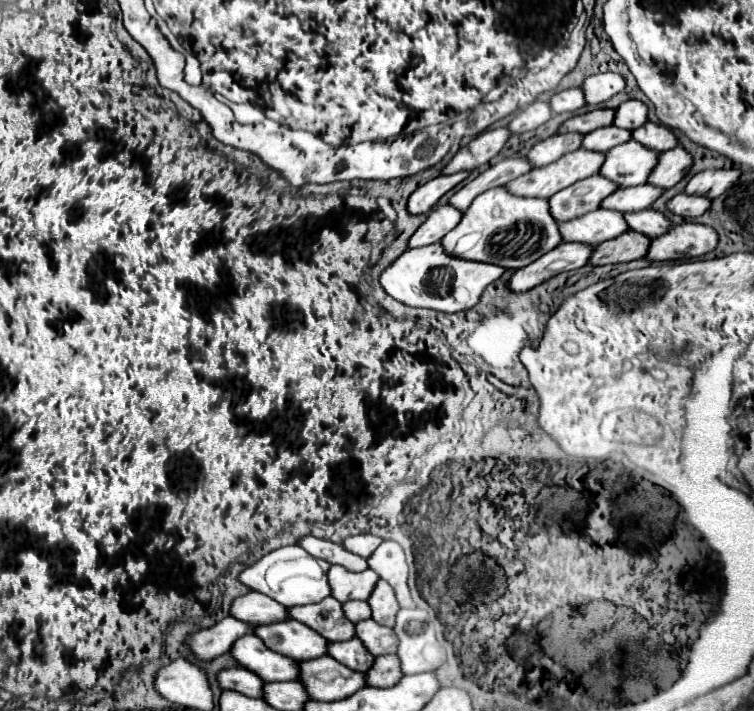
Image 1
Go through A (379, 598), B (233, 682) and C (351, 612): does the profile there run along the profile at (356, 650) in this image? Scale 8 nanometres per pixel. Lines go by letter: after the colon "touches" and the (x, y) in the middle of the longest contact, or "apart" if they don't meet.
A: apart
B: apart
C: apart

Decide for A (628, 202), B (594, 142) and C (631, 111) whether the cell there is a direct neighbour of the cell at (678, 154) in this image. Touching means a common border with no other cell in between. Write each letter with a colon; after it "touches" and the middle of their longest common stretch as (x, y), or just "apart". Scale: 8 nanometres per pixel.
A: touches (656, 186)
B: apart
C: apart

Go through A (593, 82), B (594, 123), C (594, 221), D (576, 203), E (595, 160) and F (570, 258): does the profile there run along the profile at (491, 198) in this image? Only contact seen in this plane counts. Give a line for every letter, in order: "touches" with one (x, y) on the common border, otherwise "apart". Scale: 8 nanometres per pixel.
A: apart
B: apart
C: touches (559, 232)
D: touches (550, 212)
E: touches (524, 195)
F: touches (538, 257)

